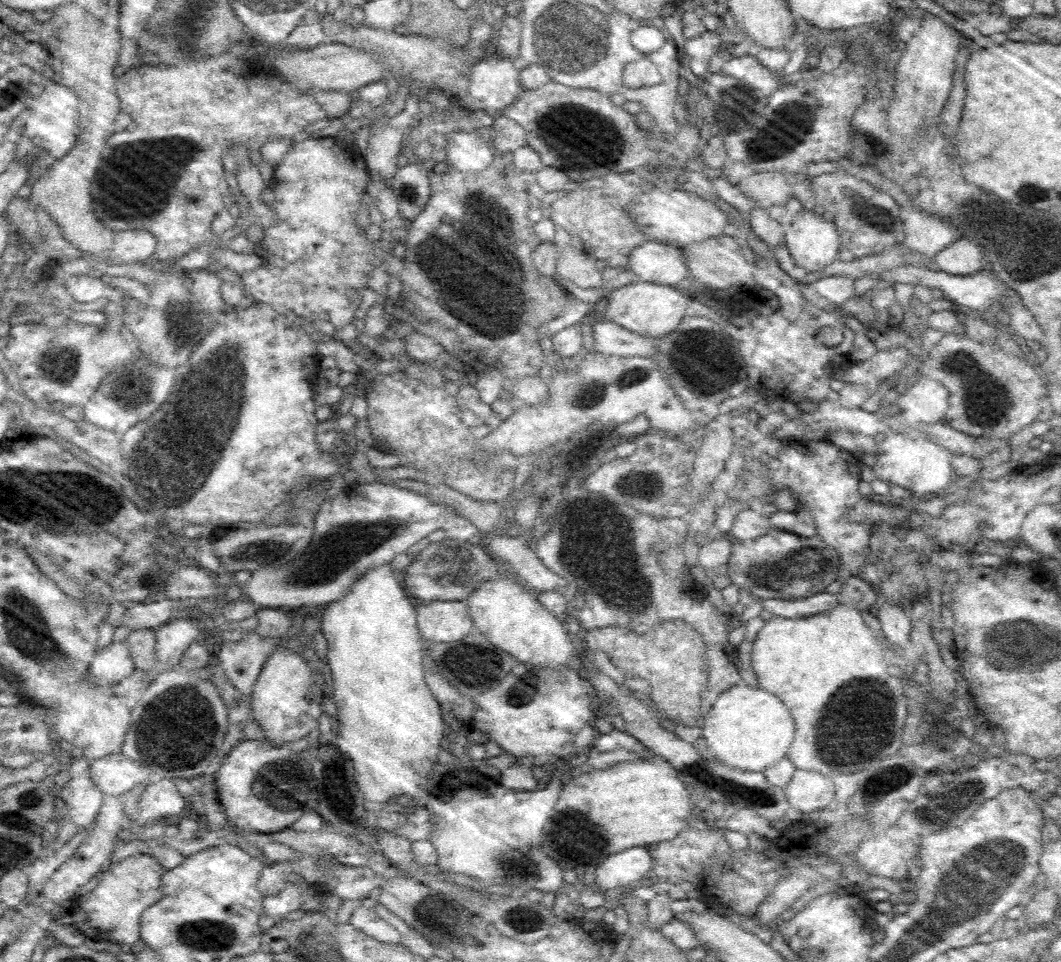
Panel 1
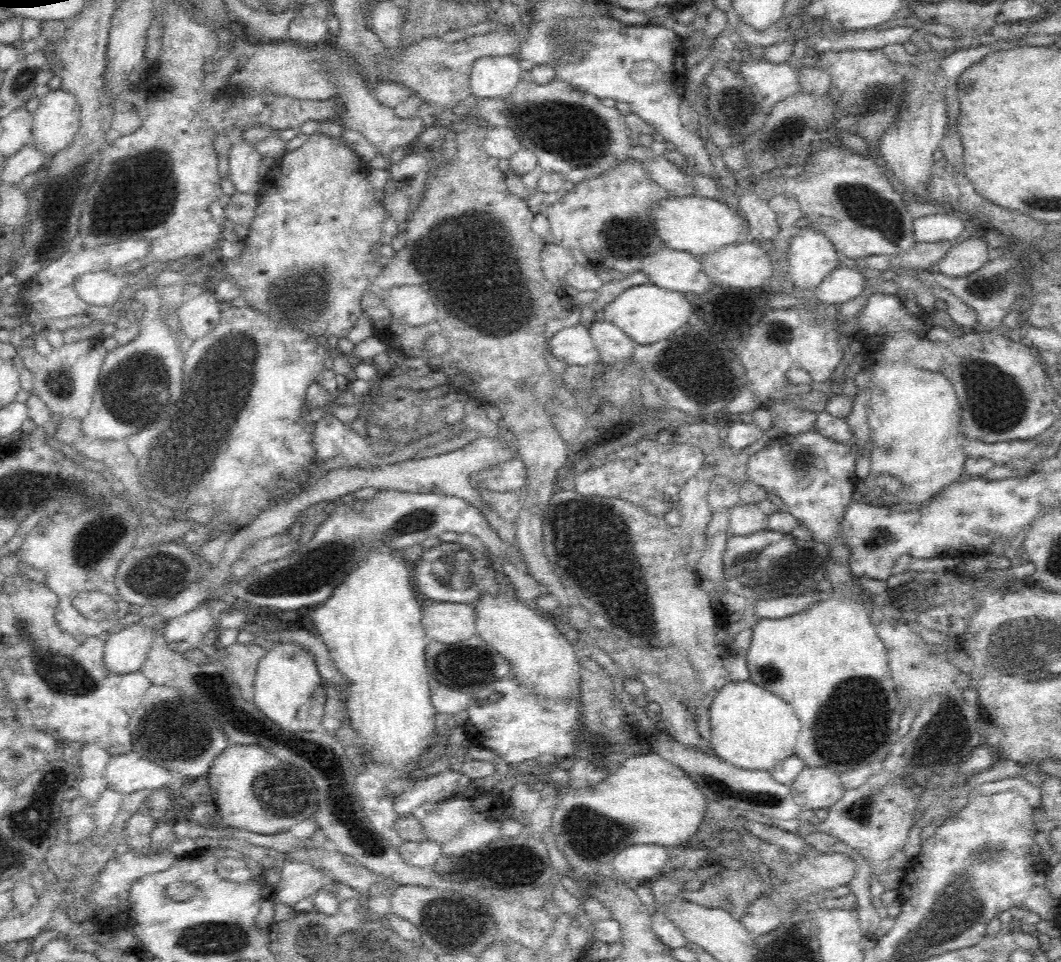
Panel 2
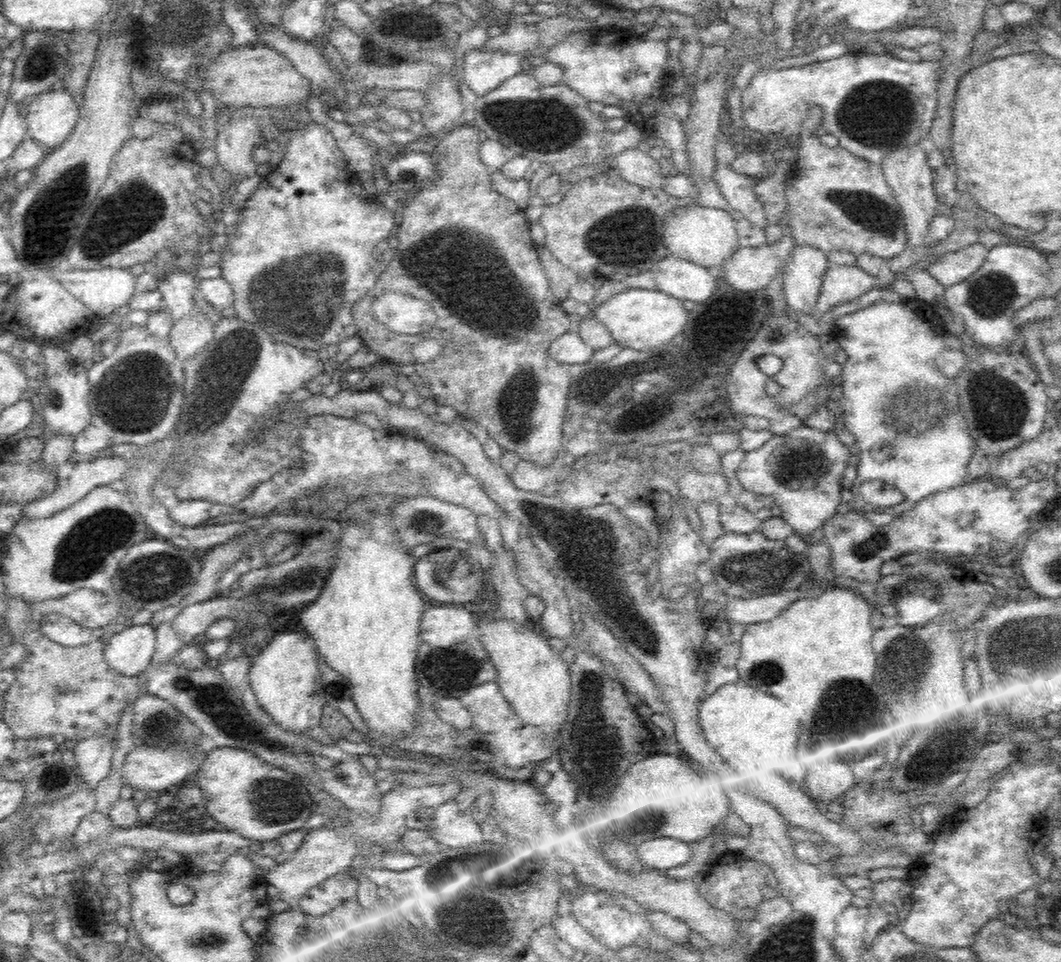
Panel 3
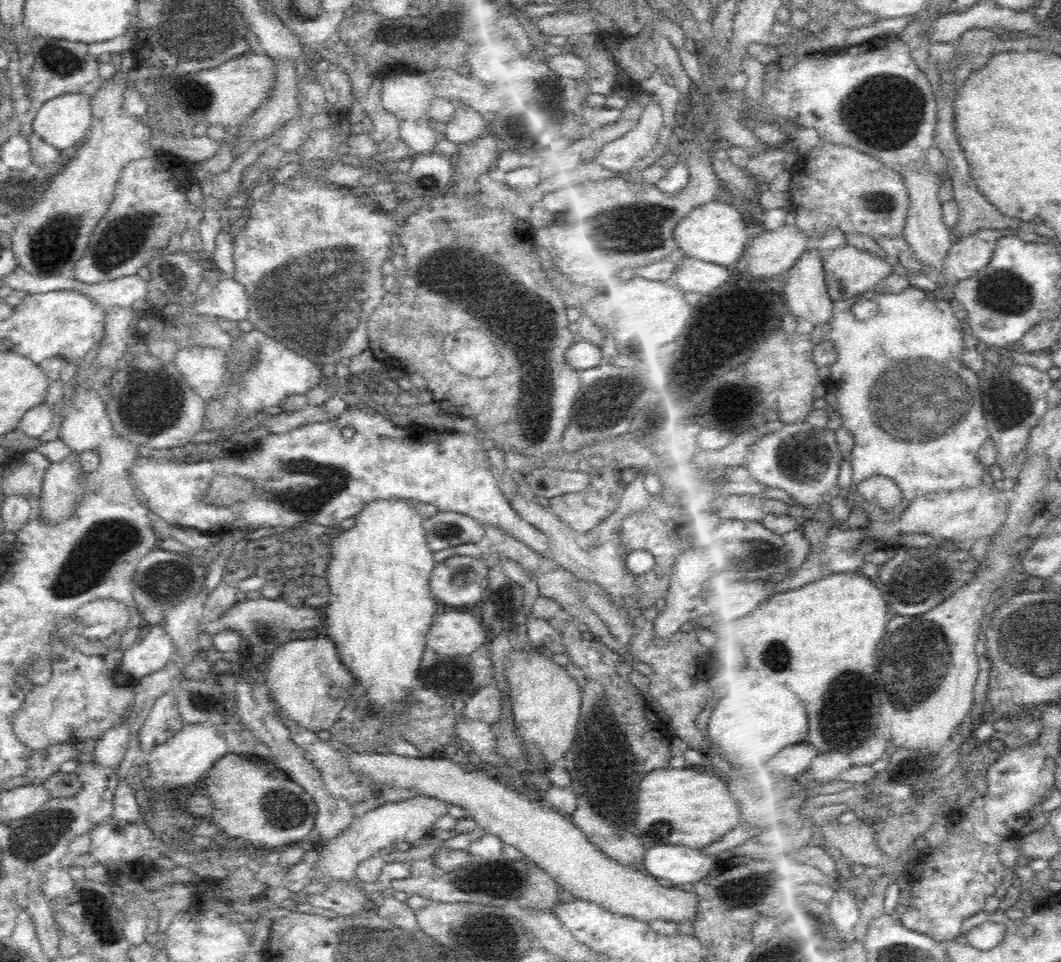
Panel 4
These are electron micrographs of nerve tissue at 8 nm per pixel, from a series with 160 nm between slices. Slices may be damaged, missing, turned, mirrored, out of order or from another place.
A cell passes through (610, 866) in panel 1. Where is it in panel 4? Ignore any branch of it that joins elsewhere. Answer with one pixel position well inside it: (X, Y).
(672, 864)

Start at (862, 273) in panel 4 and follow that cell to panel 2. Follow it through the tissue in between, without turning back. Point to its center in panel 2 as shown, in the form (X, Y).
(843, 285)

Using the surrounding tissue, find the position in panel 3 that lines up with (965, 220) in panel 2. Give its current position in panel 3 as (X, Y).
(959, 223)

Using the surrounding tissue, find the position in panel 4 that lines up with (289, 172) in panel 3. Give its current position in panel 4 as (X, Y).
(298, 177)

